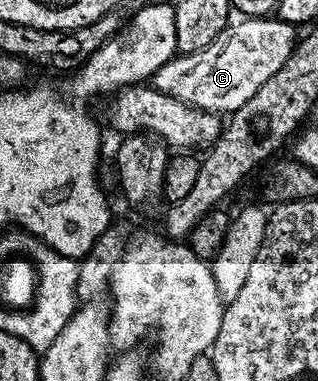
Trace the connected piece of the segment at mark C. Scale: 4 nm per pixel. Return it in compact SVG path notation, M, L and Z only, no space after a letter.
M246 17L231 22L216 40L192 54L179 54L152 76L152 85L168 96L193 107L230 115L272 77L291 56L296 43L295 26L277 17Z

